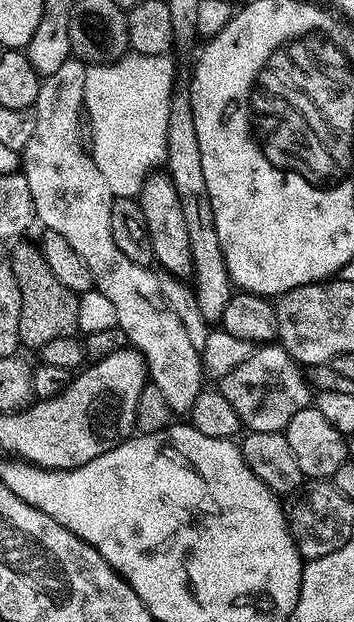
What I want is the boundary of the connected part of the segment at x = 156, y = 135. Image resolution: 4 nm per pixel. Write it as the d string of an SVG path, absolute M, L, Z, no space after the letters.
M126 53L113 64L90 65L84 76L85 114L92 122L91 155L114 197L133 198L166 160L167 125L175 95L172 55Z

